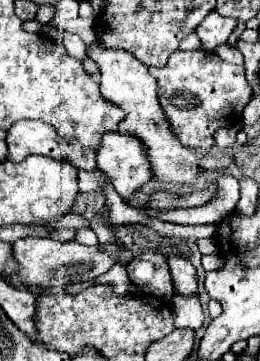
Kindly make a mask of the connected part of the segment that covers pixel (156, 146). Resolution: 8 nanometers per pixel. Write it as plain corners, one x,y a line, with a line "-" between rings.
97,40
87,48
87,56
97,64
101,72
101,96
117,104
125,112
125,118
119,122
119,130
135,134
143,140
153,174
165,182
175,184
193,182
195,172
199,170
197,164
199,158
185,146
181,146
181,142
177,142
175,134
169,130
169,122
165,122
165,114
157,102
157,80
149,74
149,70
133,54
125,50
105,48

